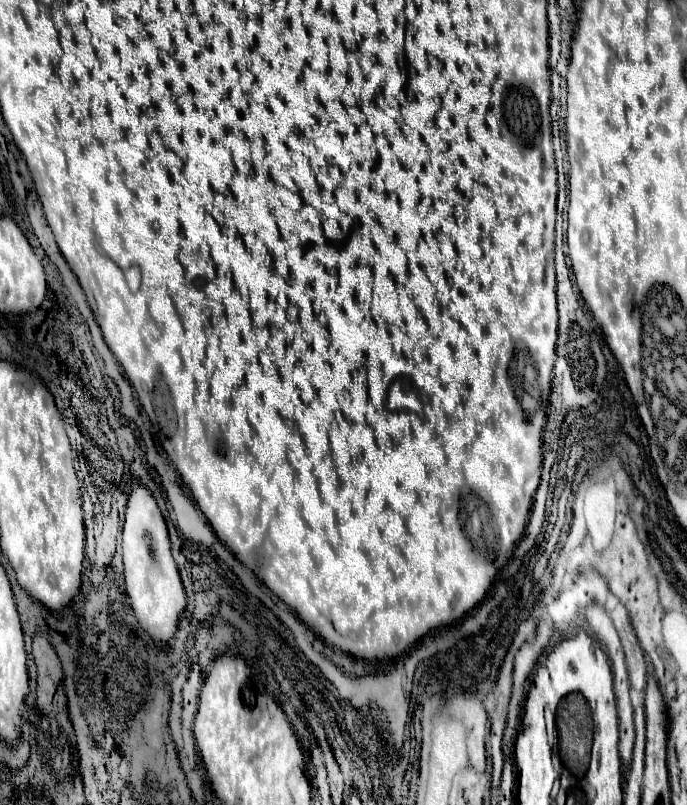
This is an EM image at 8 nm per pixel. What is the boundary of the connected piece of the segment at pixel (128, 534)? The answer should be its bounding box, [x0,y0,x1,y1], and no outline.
[122,485,186,643]

